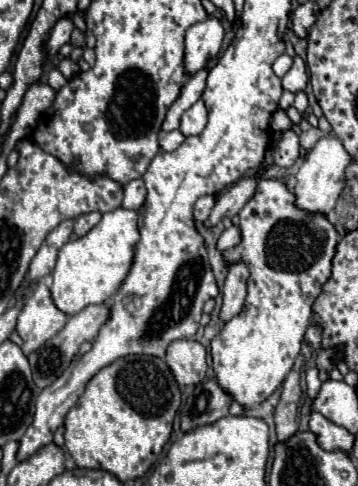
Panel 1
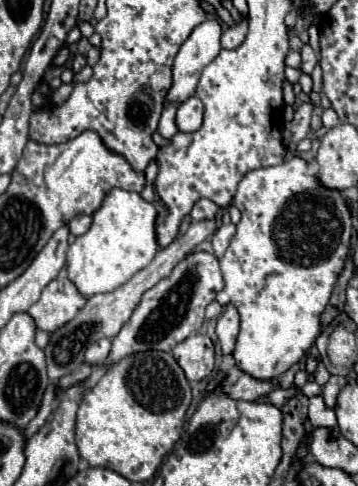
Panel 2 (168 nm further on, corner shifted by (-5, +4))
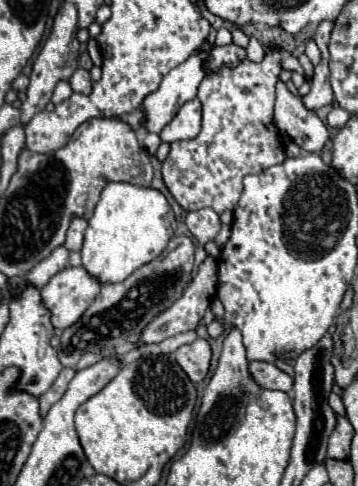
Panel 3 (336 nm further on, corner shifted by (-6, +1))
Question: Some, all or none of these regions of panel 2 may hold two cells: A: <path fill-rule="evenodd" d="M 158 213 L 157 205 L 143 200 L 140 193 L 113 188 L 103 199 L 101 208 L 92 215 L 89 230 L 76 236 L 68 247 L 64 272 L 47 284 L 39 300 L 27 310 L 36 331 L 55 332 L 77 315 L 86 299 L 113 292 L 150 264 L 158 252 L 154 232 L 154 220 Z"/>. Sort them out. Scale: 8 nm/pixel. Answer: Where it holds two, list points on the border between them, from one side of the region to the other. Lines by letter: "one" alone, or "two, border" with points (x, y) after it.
A: two, border (64, 271), (65, 276), (86, 298)

